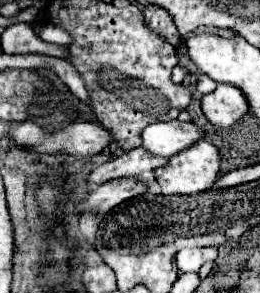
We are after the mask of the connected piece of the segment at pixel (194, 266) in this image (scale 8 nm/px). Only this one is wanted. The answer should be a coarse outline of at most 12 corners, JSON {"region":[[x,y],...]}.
{"region":[[191,247],[177,253],[183,273],[199,271],[217,257],[217,247]]}

